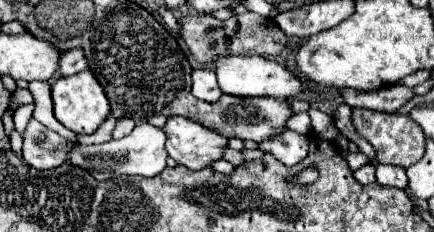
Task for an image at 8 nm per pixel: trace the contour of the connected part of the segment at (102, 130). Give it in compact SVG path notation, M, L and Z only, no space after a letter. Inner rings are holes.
M109 114L107 120L97 128L95 134L91 134L91 136L77 136L77 144L99 144L99 142L111 140L111 132L115 128L115 122L117 122L115 116Z

